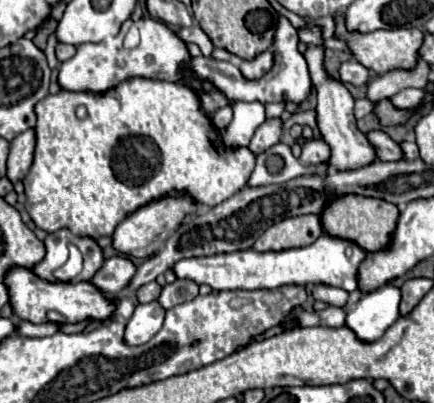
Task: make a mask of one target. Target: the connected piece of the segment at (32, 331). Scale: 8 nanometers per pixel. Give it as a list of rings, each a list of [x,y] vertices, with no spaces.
[[[18,320],[16,324],[16,332],[20,336],[52,336],[58,328],[58,324],[30,324],[26,320]]]

